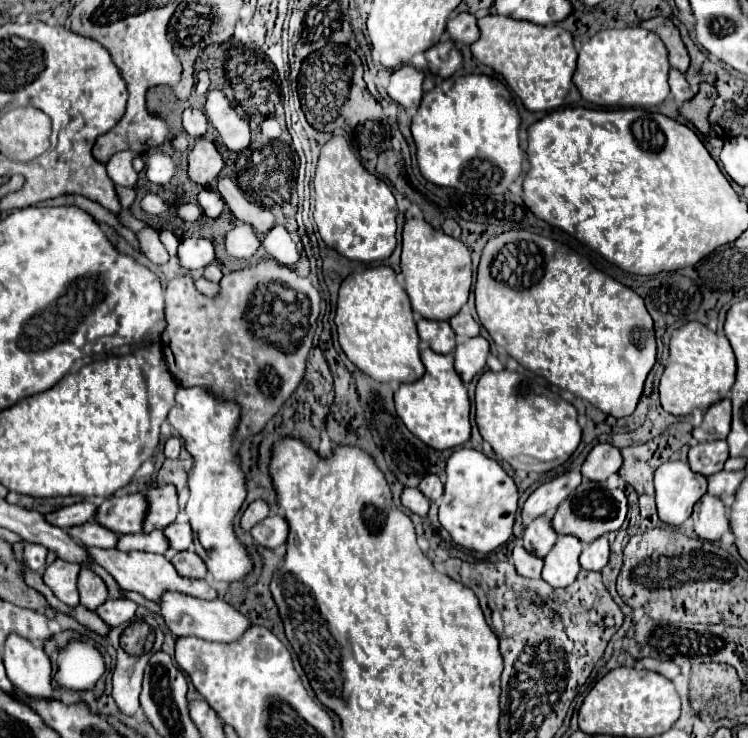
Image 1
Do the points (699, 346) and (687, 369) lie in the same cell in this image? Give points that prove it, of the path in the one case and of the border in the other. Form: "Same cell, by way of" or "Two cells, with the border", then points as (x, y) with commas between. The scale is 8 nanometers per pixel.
Same cell, by way of (706, 353), (695, 374)

